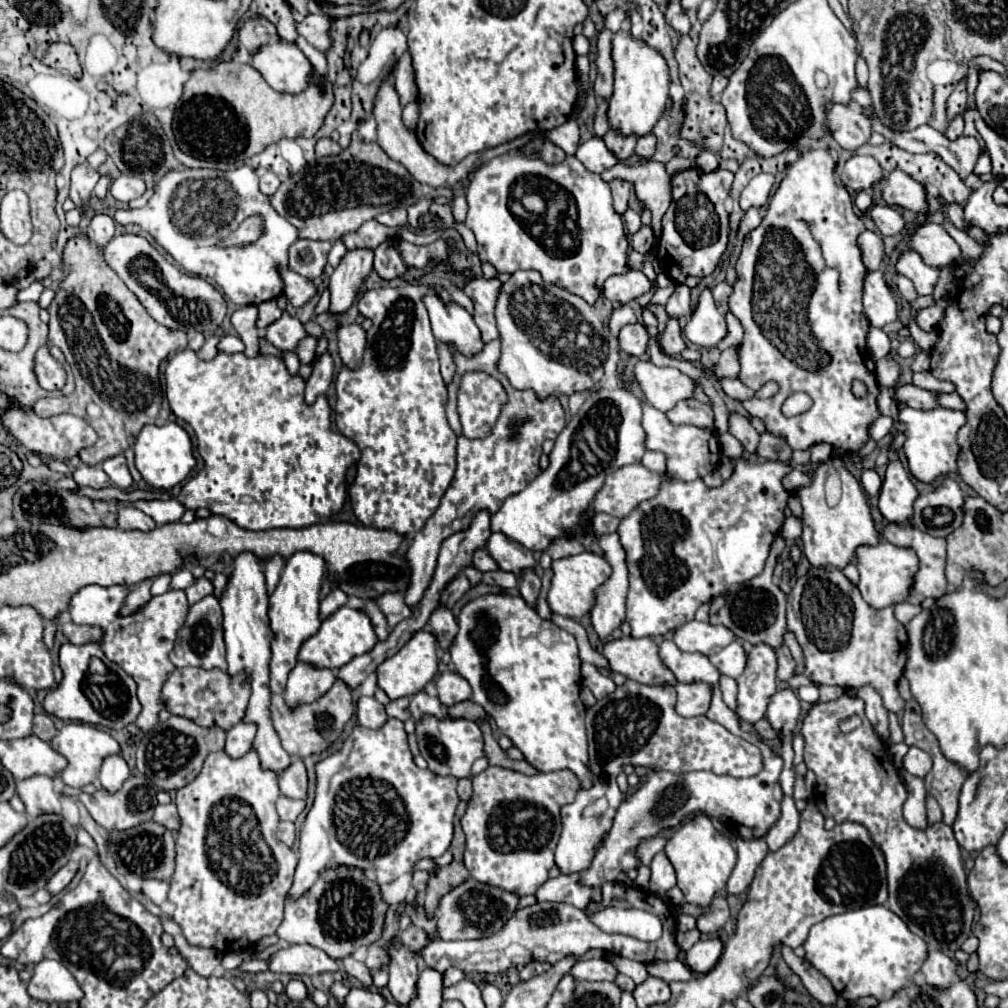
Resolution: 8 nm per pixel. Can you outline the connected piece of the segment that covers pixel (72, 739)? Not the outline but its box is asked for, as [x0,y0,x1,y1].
[50,723,120,787]

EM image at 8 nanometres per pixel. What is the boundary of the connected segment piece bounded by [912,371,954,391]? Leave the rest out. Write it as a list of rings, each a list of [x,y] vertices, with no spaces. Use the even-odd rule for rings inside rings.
[[[928,371],[914,373],[912,383],[922,389],[928,389],[928,391],[954,391],[954,385],[950,385],[948,381],[934,381],[934,377]]]

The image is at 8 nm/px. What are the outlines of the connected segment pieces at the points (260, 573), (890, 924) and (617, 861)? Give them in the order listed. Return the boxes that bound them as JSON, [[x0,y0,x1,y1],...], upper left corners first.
[[222,551,292,771],[804,905,928,1001],[536,639,784,909]]

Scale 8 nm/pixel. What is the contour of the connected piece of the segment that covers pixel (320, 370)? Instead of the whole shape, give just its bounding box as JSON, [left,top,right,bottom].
[306,351,334,405]

